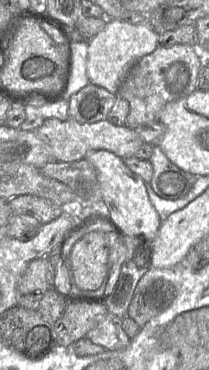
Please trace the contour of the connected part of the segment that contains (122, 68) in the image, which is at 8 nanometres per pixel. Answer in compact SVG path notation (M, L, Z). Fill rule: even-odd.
M107 19L103 30L88 40L86 73L89 82L117 94L131 67L158 46L158 34L148 24L130 24L119 19Z

